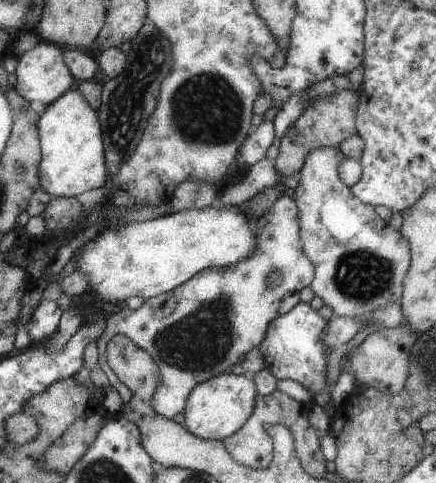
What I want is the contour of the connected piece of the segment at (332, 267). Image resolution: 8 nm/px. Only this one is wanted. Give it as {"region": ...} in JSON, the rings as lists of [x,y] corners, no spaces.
{"region":[[[320,147],[308,152],[299,170],[298,186],[292,196],[300,215],[302,252],[310,259],[316,272],[309,284],[312,292],[332,309],[336,317],[366,318],[376,309],[399,300],[402,276],[408,268],[408,241],[376,215],[374,207],[358,200],[342,182],[337,168],[345,156],[339,147]]]}

